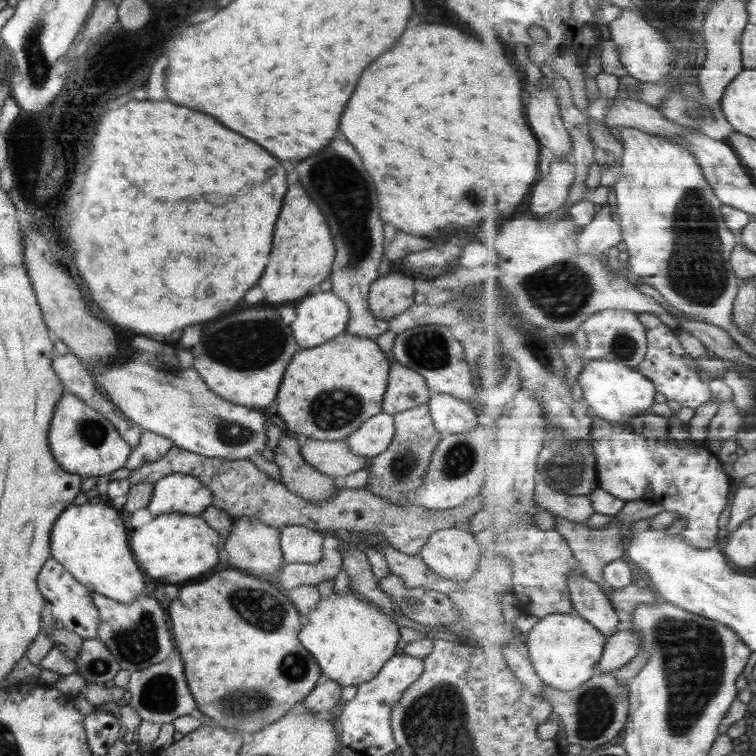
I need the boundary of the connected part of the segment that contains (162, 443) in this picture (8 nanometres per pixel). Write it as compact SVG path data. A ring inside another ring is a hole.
M143 429L140 442L132 449L125 467L132 471L146 463L157 461L174 445L169 438Z

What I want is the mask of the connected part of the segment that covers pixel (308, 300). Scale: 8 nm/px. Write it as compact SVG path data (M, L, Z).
M331 290L306 296L295 311L295 321L289 327L302 348L320 346L347 330L349 308Z

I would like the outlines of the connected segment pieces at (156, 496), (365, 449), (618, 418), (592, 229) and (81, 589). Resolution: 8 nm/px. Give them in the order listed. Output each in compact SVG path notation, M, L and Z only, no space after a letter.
M174 473L153 483L153 496L147 509L153 517L162 514L183 513L199 516L214 504L210 488L202 484L194 475Z
M380 411L363 422L346 441L349 449L358 456L374 457L384 452L394 438L392 414Z
M586 360L585 369L579 376L579 382L584 390L584 397L592 406L598 418L610 422L629 424L637 416L650 412L656 404L658 387L653 379L648 378L637 368L610 360Z
M610 202L603 205L592 222L581 225L579 234L580 254L603 257L610 248L623 246L623 226L620 218L614 218L614 208Z
M50 558L38 575L37 587L43 596L46 612L52 614L59 627L78 634L82 640L97 639L100 619L98 609L90 596L91 591L68 573L62 564Z

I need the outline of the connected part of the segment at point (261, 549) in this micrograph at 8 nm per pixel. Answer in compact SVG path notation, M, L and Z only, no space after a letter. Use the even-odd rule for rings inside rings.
M256 518L236 519L224 545L224 550L228 554L228 563L234 569L242 570L243 572L254 572L254 574L262 577L275 577L282 570L282 566L285 563L280 537L280 530L266 526Z

